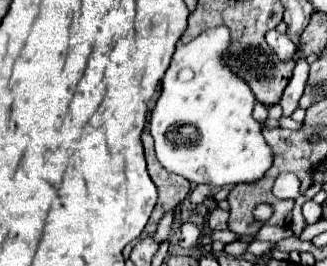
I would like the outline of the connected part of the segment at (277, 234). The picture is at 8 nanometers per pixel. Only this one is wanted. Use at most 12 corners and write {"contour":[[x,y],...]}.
{"contour":[[265,224],[255,242],[279,242],[293,236],[291,228]]}

